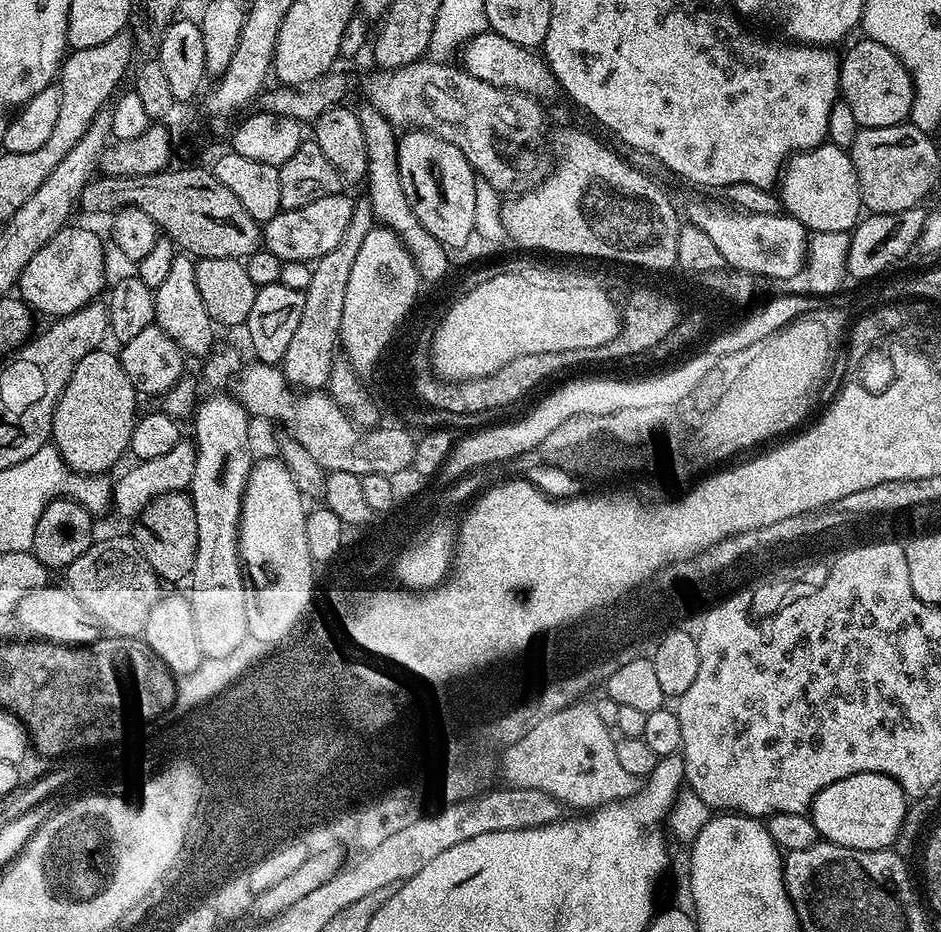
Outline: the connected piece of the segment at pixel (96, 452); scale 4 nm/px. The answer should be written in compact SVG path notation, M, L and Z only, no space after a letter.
M97 350L86 354L70 382L60 395L52 419L51 443L60 451L60 457L73 472L85 476L111 473L111 468L129 451L128 443L138 419L136 387L126 378L122 362L115 351Z

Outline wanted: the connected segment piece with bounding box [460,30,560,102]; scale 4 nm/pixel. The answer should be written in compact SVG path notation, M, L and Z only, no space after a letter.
M485 30L468 40L461 51L461 58L464 71L480 81L490 82L499 88L512 88L524 92L541 102L549 102L548 100L559 97L560 87L556 76L549 70L547 61L533 49L519 47L517 43L502 38L494 31Z

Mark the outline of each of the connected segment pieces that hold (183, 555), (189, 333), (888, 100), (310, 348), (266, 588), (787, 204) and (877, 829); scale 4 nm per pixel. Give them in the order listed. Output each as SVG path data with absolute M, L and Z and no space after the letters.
M187 491L167 492L158 498L154 498L141 510L138 519L135 521L136 532L134 539L136 549L142 554L150 567L156 571L161 581L176 584L179 580L187 581L194 570L194 558L198 554L198 518L194 514L194 502Z
M177 254L174 262L170 262L170 271L168 277L162 281L162 286L154 289L156 302L155 327L162 329L165 334L179 346L185 357L200 356L204 358L213 351L212 331L214 325L210 314L206 314L206 306L202 303L202 294L198 294L198 281L194 278L196 269L196 260L187 254Z
M860 38L860 41L849 50L848 53L843 53L840 61L840 87L838 89L839 95L850 106L851 112L854 114L854 118L858 118L861 128L876 128L876 127L892 127L895 124L905 123L911 117L912 103L914 102L914 86L912 85L912 76L906 70L906 66L898 59L896 55L890 50L886 50L886 46L882 46L878 42L869 40L867 38Z
M366 198L357 199L352 206L350 223L347 224L338 246L334 246L330 254L311 265L310 284L303 291L302 319L298 322L298 330L294 330L290 338L290 346L286 346L282 361L284 376L296 390L320 390L327 385L332 363L338 358L342 306L346 306L346 286L350 282L350 269L354 267L358 250L362 247L362 242L366 242L366 234L370 234L372 227L374 221L370 202Z
M260 459L248 475L240 511L239 552L245 574L248 636L262 644L277 645L286 637L289 625L316 581L316 565L306 550L305 499L287 476L283 460Z
M830 143L819 144L816 148L806 148L788 157L778 181L783 211L797 219L809 233L838 230L851 233L862 216L859 178L845 149Z
M859 772L826 786L814 798L810 815L817 833L827 843L854 850L882 850L895 845L902 822L910 811L904 788L882 772Z

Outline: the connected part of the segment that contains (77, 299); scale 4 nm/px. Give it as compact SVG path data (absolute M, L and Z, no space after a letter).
M65 226L26 263L19 278L18 296L39 315L41 312L47 318L59 318L93 303L105 288L104 244L99 234L88 228Z

